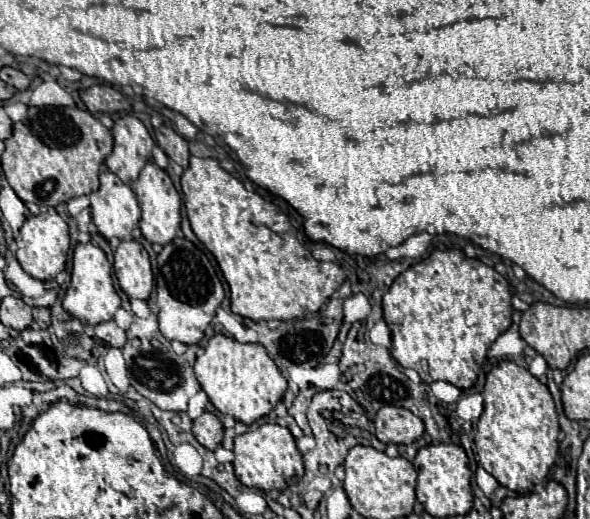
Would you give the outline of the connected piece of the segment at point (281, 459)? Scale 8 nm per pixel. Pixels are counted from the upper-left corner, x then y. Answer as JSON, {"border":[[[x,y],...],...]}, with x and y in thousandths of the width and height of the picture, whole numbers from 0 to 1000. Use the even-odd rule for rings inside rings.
{"border":[[[446,817],[432,829],[422,829],[398,844],[398,917],[415,933],[419,940],[439,940],[439,944],[480,944],[490,933],[500,933],[514,921],[514,886],[510,871],[500,859],[497,836],[473,821],[473,817]]]}

